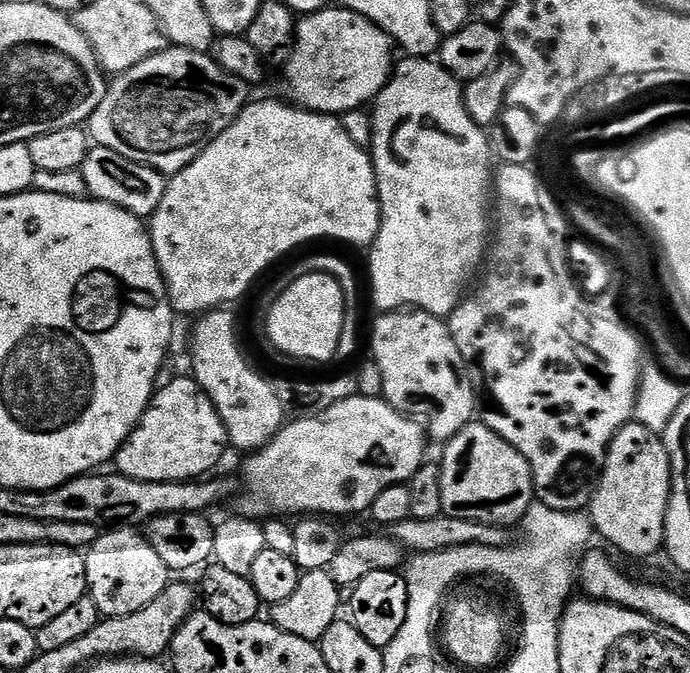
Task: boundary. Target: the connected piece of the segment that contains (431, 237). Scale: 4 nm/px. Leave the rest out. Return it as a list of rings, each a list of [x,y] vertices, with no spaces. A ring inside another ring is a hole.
[[[404,58],[404,61],[397,63],[392,70],[392,77],[388,80],[388,85],[381,90],[380,95],[376,97],[374,101],[374,109],[376,108],[376,112],[373,111],[371,113],[372,118],[372,142],[370,145],[370,155],[372,157],[372,163],[376,170],[376,189],[378,190],[378,194],[380,195],[380,233],[376,235],[376,240],[372,245],[370,245],[370,252],[372,252],[372,300],[374,303],[380,307],[379,311],[381,313],[386,312],[395,312],[397,310],[419,310],[421,312],[428,312],[432,316],[438,316],[441,318],[447,318],[452,315],[452,311],[457,308],[460,304],[461,300],[465,299],[466,291],[464,292],[464,287],[467,286],[468,283],[472,280],[472,275],[476,272],[476,267],[480,264],[480,259],[485,259],[486,249],[490,244],[490,208],[488,212],[488,196],[490,200],[490,189],[494,184],[494,164],[492,168],[492,156],[494,160],[494,148],[488,145],[488,140],[484,137],[485,129],[474,122],[474,118],[468,112],[466,108],[466,102],[464,101],[464,89],[462,87],[461,81],[457,80],[456,77],[449,74],[446,69],[444,69],[444,65],[437,62],[432,58]]]

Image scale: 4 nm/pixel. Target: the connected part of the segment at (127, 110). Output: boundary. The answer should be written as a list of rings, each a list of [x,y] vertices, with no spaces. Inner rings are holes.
[[[175,46],[165,47],[163,52],[146,58],[146,62],[138,62],[138,66],[119,73],[113,80],[116,81],[113,84],[111,81],[107,85],[104,100],[98,106],[98,110],[94,113],[90,121],[90,135],[93,141],[99,147],[118,150],[118,154],[126,154],[126,158],[130,158],[139,164],[150,166],[153,170],[161,174],[175,174],[182,171],[186,166],[190,166],[190,162],[194,162],[194,158],[198,158],[198,154],[202,154],[202,150],[206,150],[206,146],[210,146],[210,142],[214,142],[214,138],[218,138],[218,134],[222,134],[222,130],[229,128],[250,103],[250,97],[248,97],[248,92],[250,92],[249,85],[239,80],[234,74],[222,70],[222,66],[218,66],[211,55],[202,52],[191,52],[185,48],[177,48]]]

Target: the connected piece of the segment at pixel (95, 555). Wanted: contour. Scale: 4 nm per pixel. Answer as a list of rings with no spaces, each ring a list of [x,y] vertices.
[[[130,528],[105,531],[87,549],[84,561],[88,595],[104,618],[134,614],[134,610],[150,606],[150,602],[154,602],[170,583],[170,570],[166,562],[158,558],[158,550],[150,546],[147,535]]]

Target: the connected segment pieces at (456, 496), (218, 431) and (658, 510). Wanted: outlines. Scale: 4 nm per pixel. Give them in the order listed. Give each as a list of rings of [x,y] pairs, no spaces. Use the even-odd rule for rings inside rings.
[[[473,422],[465,426],[453,440],[447,441],[443,448],[444,460],[441,459],[439,465],[445,516],[501,526],[509,526],[508,524],[514,523],[515,520],[516,523],[523,521],[524,515],[536,500],[536,483],[532,481],[532,471],[526,458],[522,458],[522,454],[518,454],[518,450],[514,450],[510,442],[503,440],[483,422]]]
[[[179,378],[160,388],[148,403],[144,416],[136,424],[136,428],[125,444],[116,451],[114,457],[115,471],[131,480],[142,482],[178,482],[179,480],[199,480],[207,477],[211,468],[220,464],[224,451],[229,451],[228,430],[215,409],[214,402],[193,378]]]
[[[629,422],[610,442],[604,459],[604,469],[600,481],[586,512],[592,521],[597,537],[601,536],[608,544],[613,544],[624,556],[652,556],[665,547],[664,531],[668,517],[668,503],[672,497],[672,463],[668,448],[664,445],[661,433],[648,429],[639,422]]]

